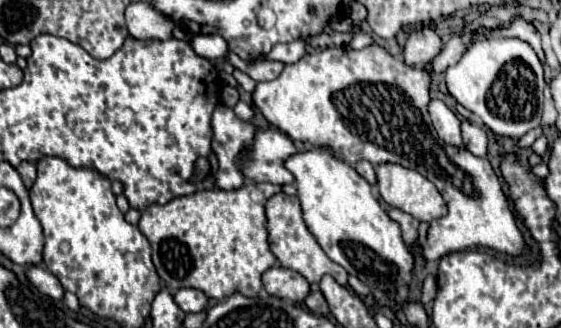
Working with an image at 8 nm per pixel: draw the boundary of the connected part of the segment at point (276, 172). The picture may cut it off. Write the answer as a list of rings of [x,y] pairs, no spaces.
[[[270,127],[258,129],[254,147],[242,155],[242,171],[252,181],[268,181],[276,185],[294,183],[294,175],[284,167],[284,159],[296,155],[296,147],[288,135]]]

